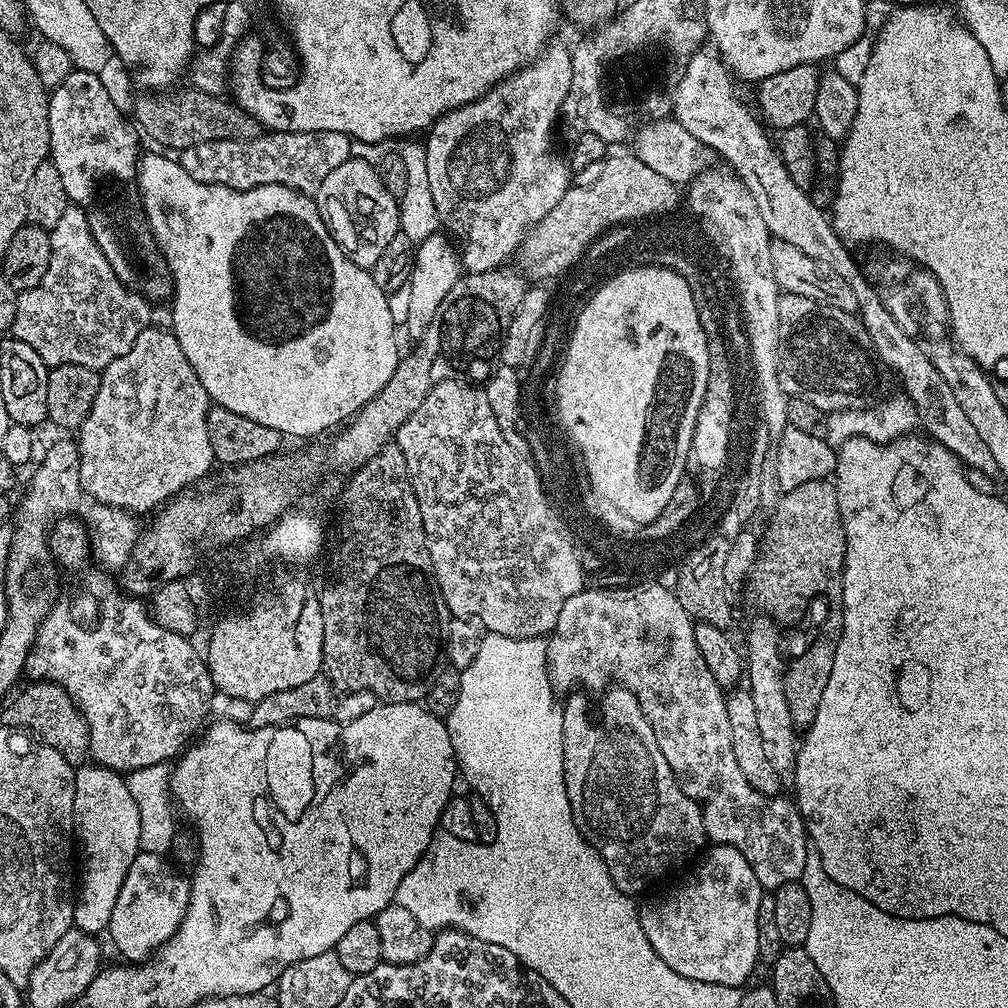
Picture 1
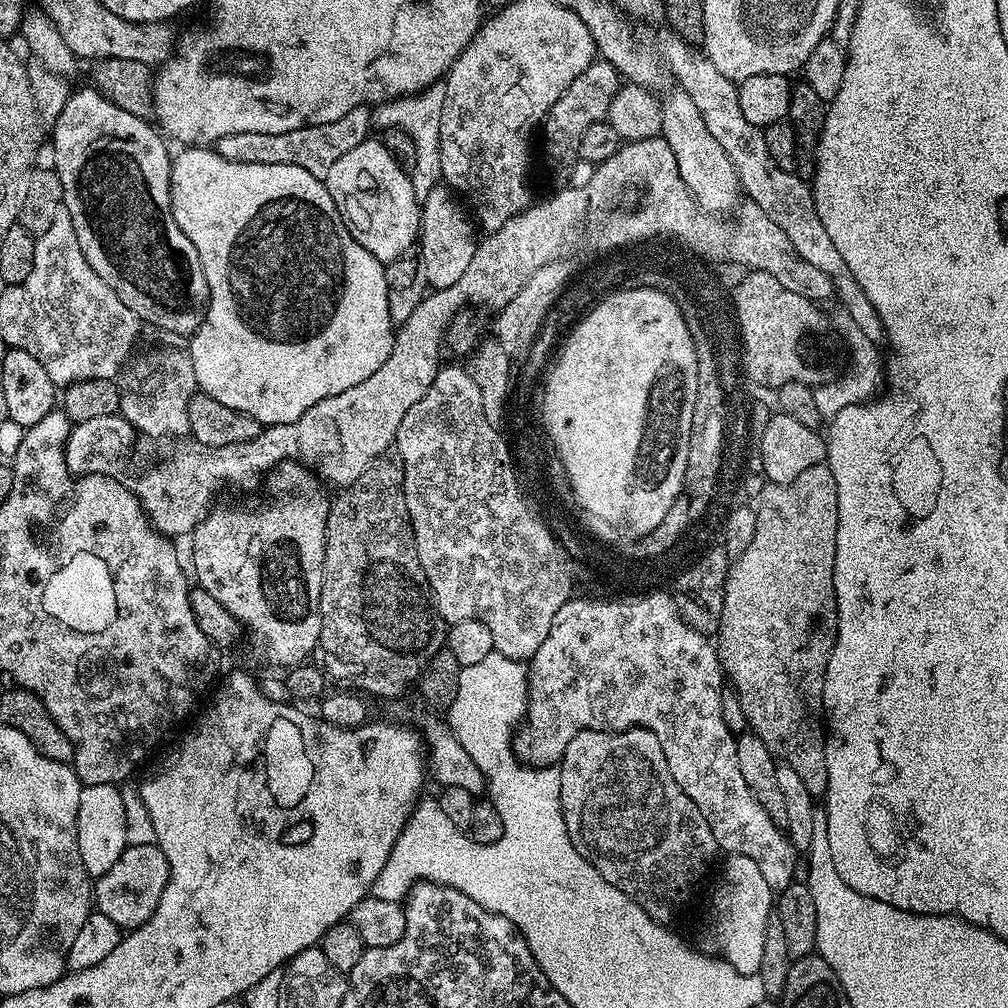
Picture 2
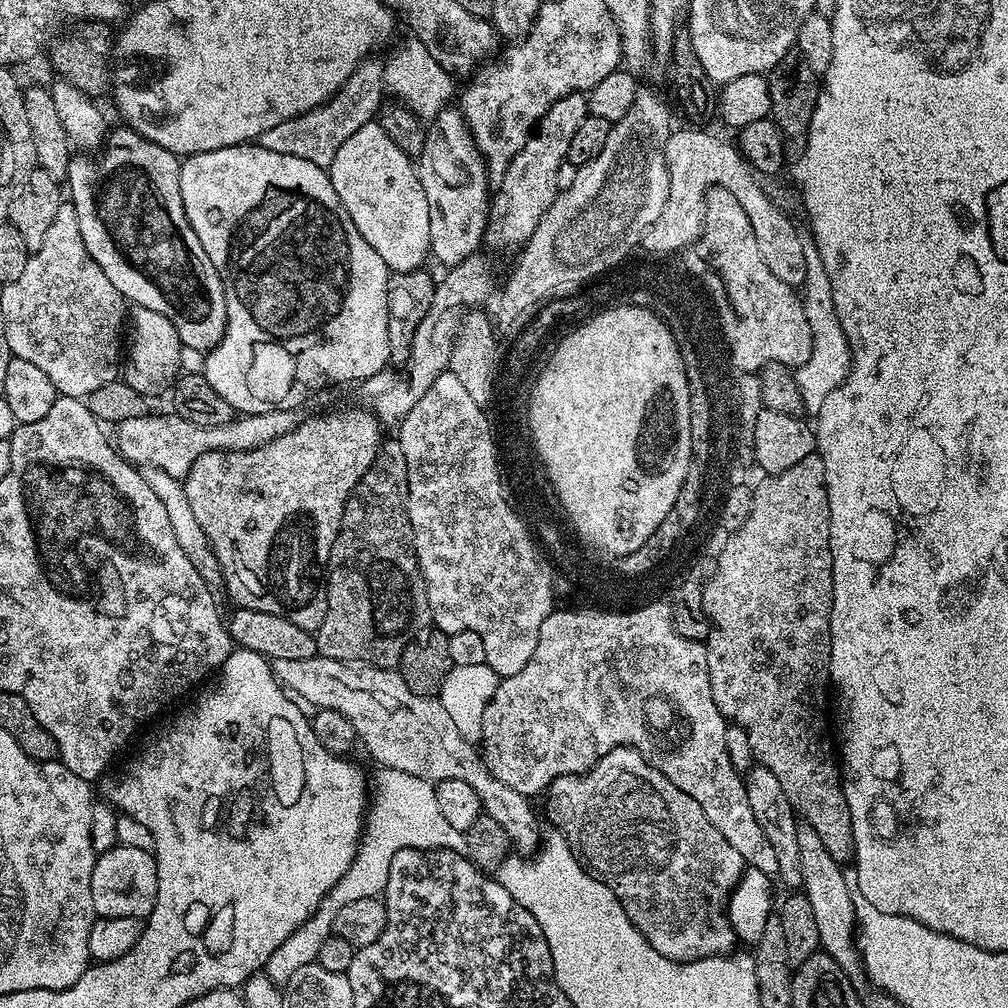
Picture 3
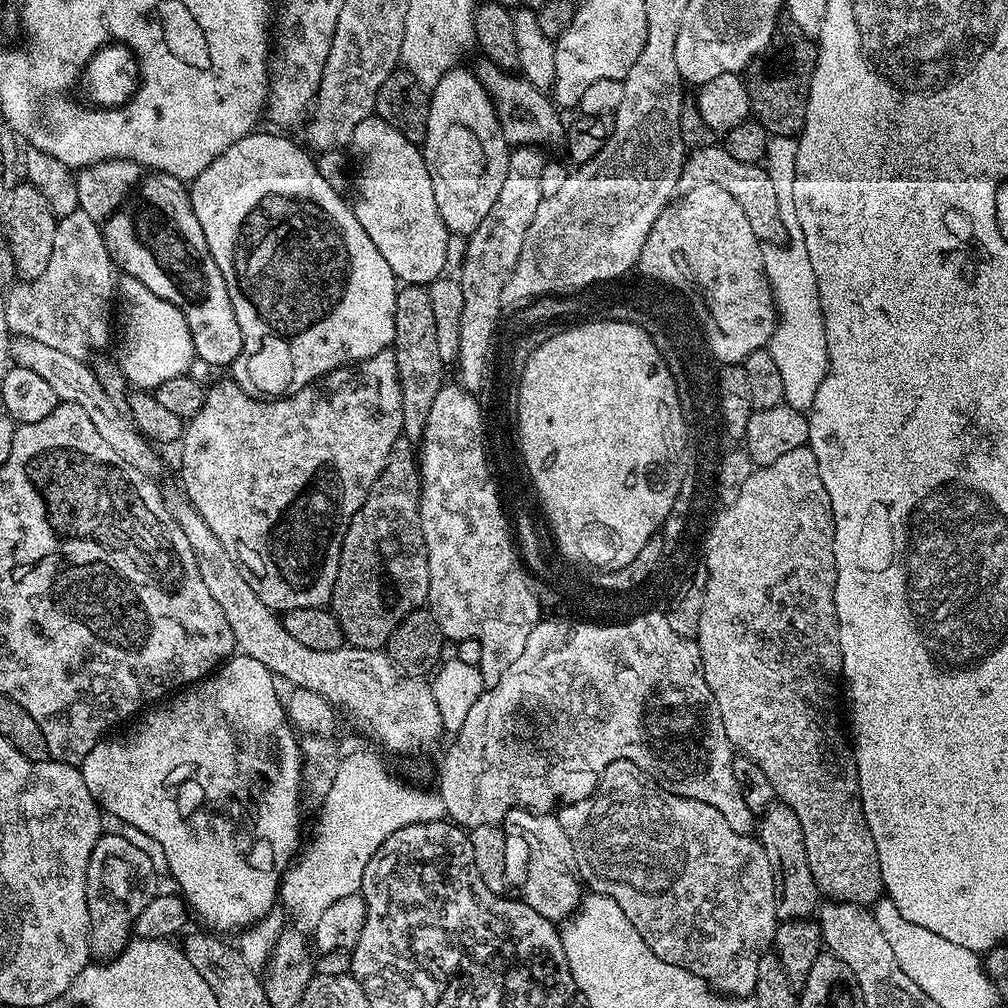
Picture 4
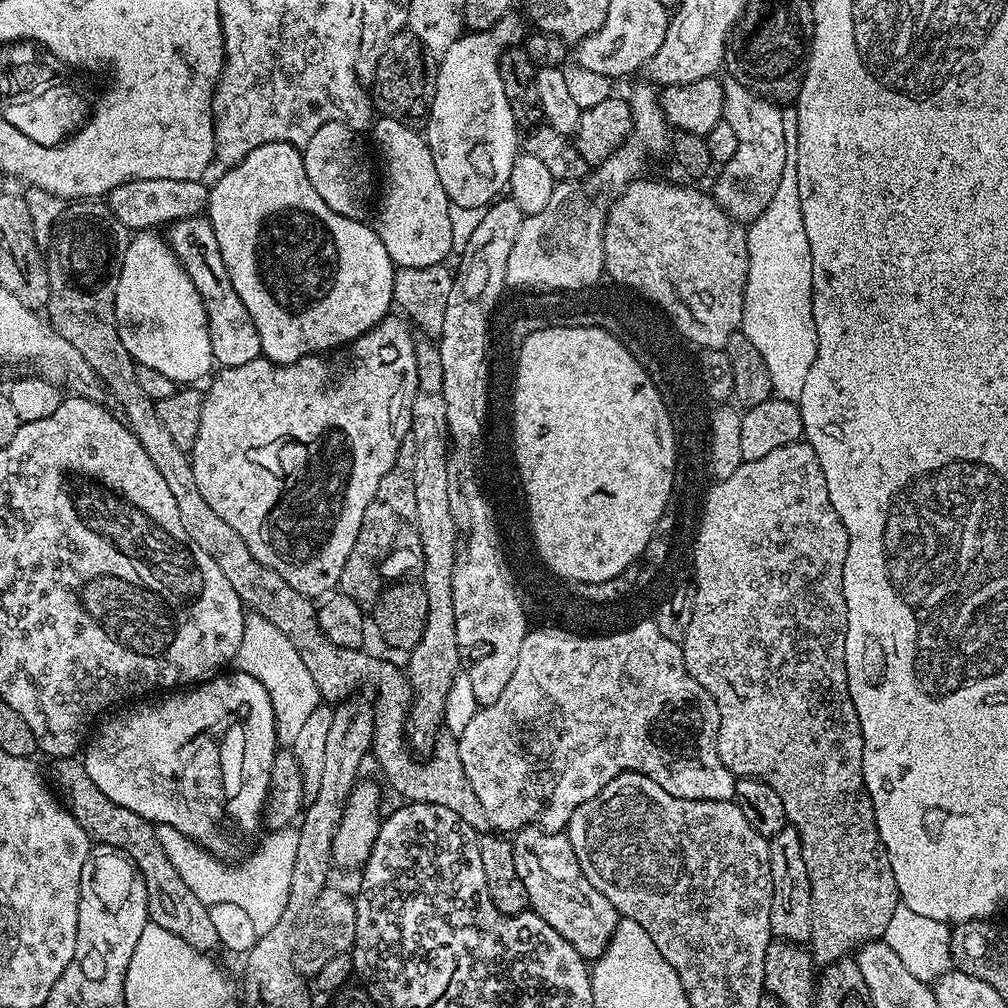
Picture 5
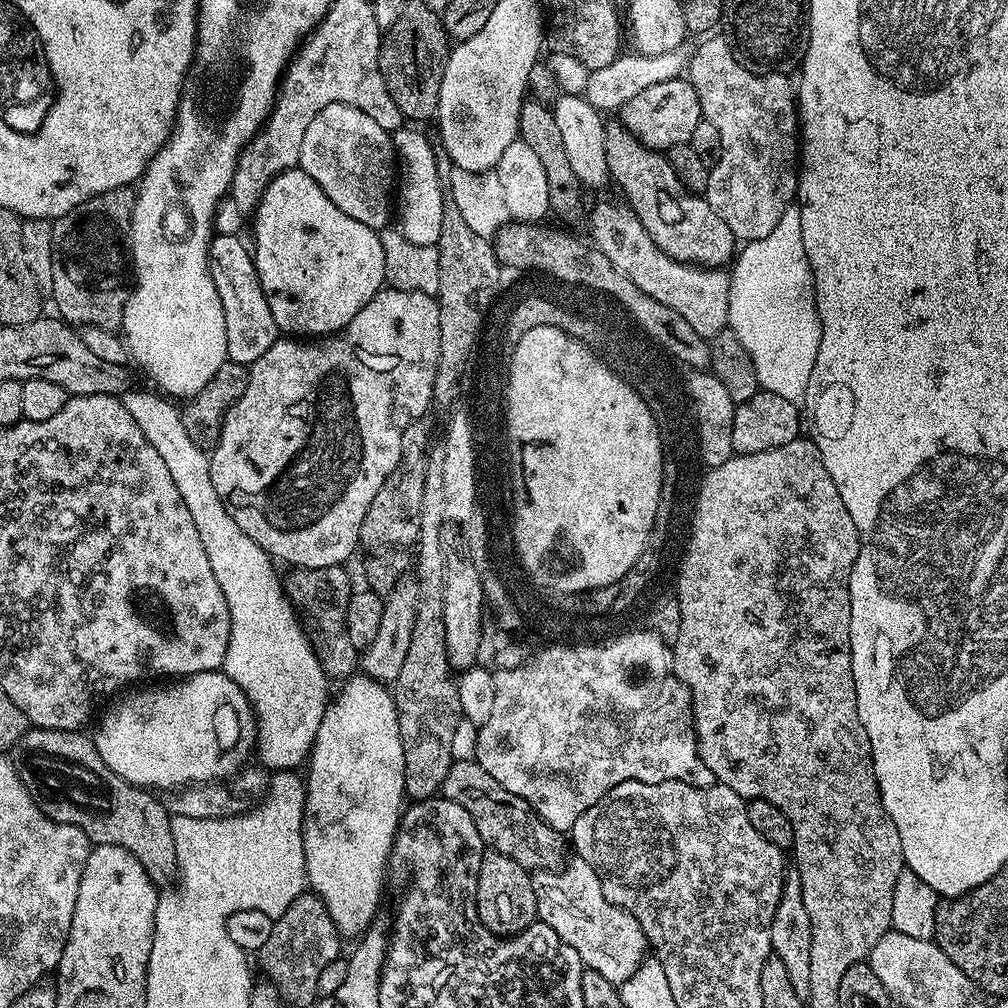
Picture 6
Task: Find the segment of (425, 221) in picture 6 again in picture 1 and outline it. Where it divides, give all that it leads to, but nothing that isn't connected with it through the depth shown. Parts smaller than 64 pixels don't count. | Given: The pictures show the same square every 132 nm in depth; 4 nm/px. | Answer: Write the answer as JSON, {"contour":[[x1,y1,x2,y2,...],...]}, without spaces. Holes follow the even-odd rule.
{"contour":[[349,158,337,166,316,187,314,199,328,232,338,246,358,266,371,270,382,258,382,250,400,232,400,205,397,197,382,186,375,167,364,158]]}

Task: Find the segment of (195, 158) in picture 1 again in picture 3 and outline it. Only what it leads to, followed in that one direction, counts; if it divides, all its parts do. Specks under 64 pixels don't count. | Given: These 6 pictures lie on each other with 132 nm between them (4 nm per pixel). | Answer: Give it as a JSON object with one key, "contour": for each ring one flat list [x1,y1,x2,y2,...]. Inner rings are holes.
{"contour":[[376,58,362,61,354,74,346,78,346,82,339,88,325,104,319,104,314,110,296,116,293,120,278,122,278,126,270,126,260,136,259,143,266,150,274,150,278,154,294,154,294,158,306,158,306,162,314,162,322,169,327,169,334,162,334,154,338,154,342,142,362,130,362,126,373,123,377,119,382,101,385,99,383,63]]}

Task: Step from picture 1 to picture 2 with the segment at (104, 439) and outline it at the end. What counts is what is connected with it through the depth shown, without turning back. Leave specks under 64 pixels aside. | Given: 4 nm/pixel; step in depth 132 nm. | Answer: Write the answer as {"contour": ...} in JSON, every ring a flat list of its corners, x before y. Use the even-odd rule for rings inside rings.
{"contour":[[183,347,152,348,149,352,133,355,118,380,120,390,119,415,132,423,132,427,148,436,180,436,189,431,187,406,198,391,194,362]]}

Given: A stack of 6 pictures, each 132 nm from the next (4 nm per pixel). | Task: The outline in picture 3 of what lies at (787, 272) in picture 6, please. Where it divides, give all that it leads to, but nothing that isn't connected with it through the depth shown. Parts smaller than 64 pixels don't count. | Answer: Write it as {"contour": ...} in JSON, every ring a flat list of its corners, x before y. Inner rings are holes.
{"contour":[[818,262,809,263,802,285,802,299,806,310,806,322,810,322,810,334,812,335,812,343,816,346,816,352,812,360,808,361,808,364,802,362,800,367,795,369,795,373,798,394,802,394,804,411,809,417,814,418,822,410,822,402,826,402,826,398,834,390,838,390,838,386,842,386,842,382,848,377,848,371,852,369,852,351,846,342,846,334,842,334,842,322,838,322,838,314,834,310,834,294,830,286,830,276,826,274,826,270]]}

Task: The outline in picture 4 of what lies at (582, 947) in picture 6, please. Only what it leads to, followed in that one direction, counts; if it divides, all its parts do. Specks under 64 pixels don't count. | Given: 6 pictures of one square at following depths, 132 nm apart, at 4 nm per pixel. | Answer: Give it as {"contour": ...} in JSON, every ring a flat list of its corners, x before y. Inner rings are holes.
{"contour":[[512,808,502,821,506,842,506,870,509,874,520,875,522,899,542,918,553,922,564,922,580,906,582,881,576,869,574,846,566,838,559,819,543,812,531,812,525,808]]}

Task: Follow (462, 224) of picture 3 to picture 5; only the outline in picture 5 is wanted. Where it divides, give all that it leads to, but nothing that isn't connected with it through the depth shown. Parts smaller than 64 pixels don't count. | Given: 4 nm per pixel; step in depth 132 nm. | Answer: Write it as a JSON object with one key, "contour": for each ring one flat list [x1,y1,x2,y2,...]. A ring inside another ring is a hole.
{"contour":[[512,14,503,16,489,32,461,34,454,46,439,57,440,64,438,60,426,139,430,154,434,154,442,190,446,190,452,204,463,208,483,210,507,189,510,170,514,170,522,144,500,77,501,54,505,48,519,45,522,40,520,24,514,17]]}

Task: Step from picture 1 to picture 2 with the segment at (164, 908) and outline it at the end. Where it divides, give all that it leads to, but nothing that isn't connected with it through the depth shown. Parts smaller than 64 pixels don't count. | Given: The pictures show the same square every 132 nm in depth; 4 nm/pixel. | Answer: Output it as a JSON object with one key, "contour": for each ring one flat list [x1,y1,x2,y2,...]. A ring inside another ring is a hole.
{"contour":[[129,844,124,849,122,858,106,870,106,874,98,877,94,884,95,911,106,914,110,922,114,922,122,930,131,930,145,924,154,914,158,906,158,898,162,898,162,890,166,890,168,881,168,863,166,854,155,844,134,846]]}

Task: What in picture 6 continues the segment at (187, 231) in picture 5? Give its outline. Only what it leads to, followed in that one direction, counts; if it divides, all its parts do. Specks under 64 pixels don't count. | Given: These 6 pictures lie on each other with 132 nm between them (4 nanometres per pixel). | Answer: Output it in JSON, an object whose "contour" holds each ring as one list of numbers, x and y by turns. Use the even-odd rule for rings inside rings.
{"contour":[[213,235,208,243,208,269,214,278,214,290,222,302,222,318,226,320,226,354,233,364,250,366,274,346,278,329,274,316,270,314,270,304,262,286,258,282,256,264,252,261,250,248,243,244,239,235]]}

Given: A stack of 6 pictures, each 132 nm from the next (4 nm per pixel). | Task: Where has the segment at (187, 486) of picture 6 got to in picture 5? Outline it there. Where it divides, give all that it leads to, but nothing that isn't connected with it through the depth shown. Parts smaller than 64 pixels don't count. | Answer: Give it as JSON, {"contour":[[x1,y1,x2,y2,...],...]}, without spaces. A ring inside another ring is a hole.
{"contour":[[252,614,244,621,242,641,234,662,239,671,257,678,265,686,274,712,276,741,282,746,292,745,309,715,322,702,314,678,298,657,297,650,272,622]]}

